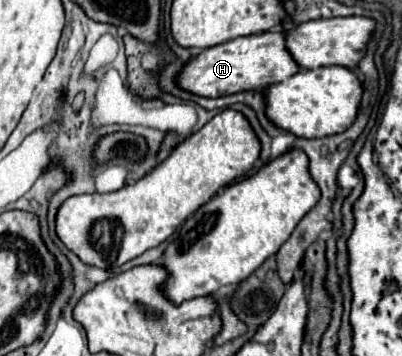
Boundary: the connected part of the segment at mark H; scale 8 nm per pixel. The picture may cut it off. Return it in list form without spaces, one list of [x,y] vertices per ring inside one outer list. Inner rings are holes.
[[[263,32],[205,48],[183,66],[183,70],[177,76],[177,86],[197,96],[219,98],[245,90],[265,90],[271,84],[291,78],[297,70],[299,66],[285,50],[285,34]]]

